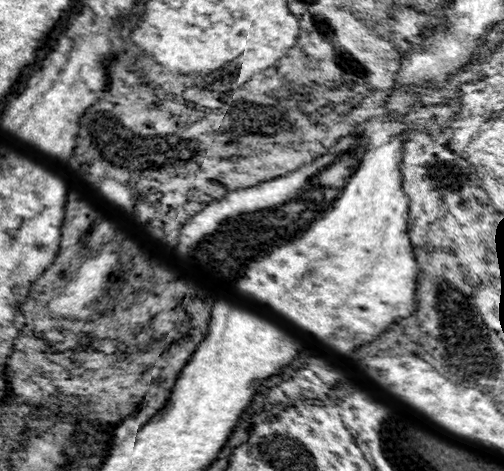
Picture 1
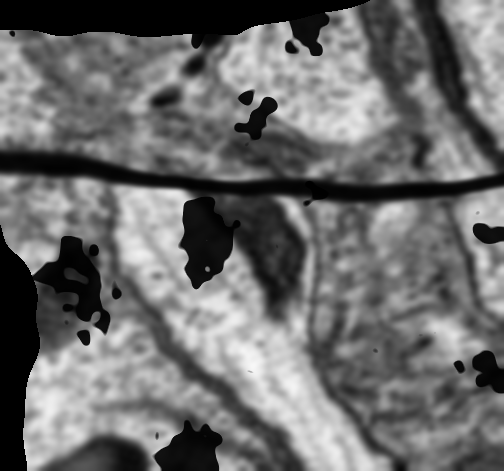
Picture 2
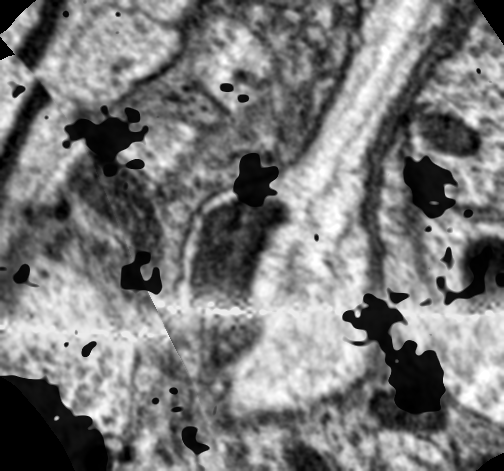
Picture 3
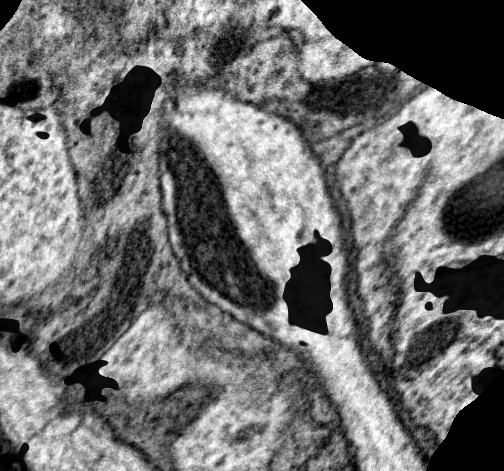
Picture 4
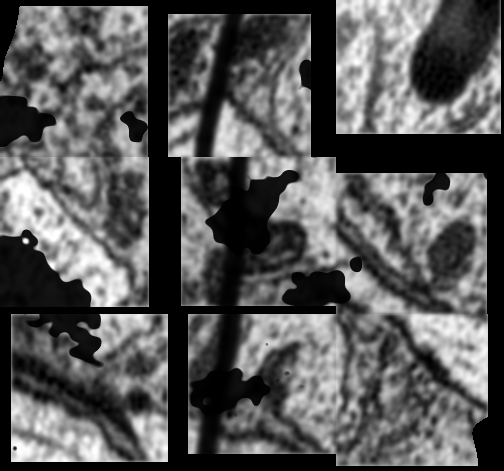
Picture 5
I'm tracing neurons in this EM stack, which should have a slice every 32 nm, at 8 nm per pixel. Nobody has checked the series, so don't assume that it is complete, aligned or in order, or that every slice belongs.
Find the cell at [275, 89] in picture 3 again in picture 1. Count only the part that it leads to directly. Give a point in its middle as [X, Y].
[85, 289]

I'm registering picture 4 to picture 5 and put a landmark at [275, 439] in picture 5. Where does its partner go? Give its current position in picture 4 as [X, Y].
[148, 468]

